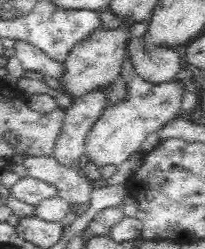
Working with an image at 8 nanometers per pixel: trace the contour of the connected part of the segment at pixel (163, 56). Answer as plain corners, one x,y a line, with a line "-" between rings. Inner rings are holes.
140,38
130,41
132,61
136,66
136,73
152,85
164,84
174,81
178,72
182,70
182,58
175,50
156,48
145,52
141,46

